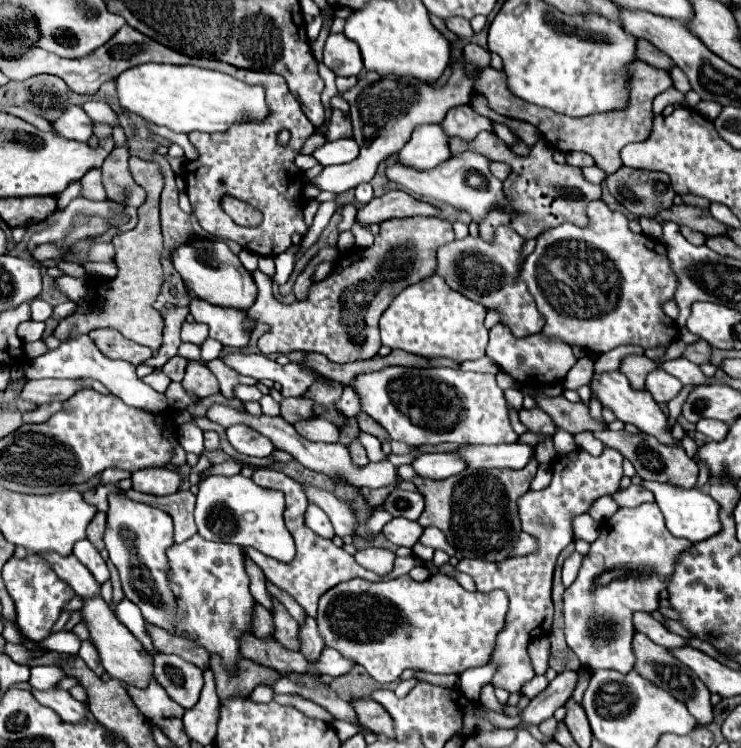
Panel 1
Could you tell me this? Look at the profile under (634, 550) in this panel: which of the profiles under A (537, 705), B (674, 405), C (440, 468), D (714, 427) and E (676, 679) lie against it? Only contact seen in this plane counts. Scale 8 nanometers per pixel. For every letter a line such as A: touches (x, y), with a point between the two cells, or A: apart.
A: touches (587, 668)
B: apart
C: apart
D: apart
E: touches (633, 651)

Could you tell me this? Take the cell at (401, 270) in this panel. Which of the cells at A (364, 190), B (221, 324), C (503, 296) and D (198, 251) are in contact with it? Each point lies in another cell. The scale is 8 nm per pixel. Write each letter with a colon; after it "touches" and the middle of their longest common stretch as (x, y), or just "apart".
A: apart
B: touches (249, 317)
C: touches (437, 251)
D: touches (256, 290)

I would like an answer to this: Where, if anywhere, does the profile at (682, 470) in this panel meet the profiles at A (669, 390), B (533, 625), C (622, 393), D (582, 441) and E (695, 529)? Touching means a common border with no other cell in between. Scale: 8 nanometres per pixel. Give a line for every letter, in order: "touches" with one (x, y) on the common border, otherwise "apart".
A: apart
B: touches (616, 450)
C: touches (658, 440)
D: touches (598, 439)
E: touches (669, 484)

